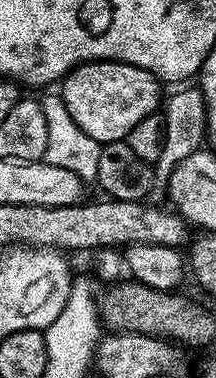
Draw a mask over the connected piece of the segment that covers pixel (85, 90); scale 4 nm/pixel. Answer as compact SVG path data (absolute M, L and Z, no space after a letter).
M112 61L80 63L59 83L61 99L79 129L83 129L87 137L95 137L95 141L102 145L128 140L131 129L162 106L161 90L163 87L157 76L147 69Z

